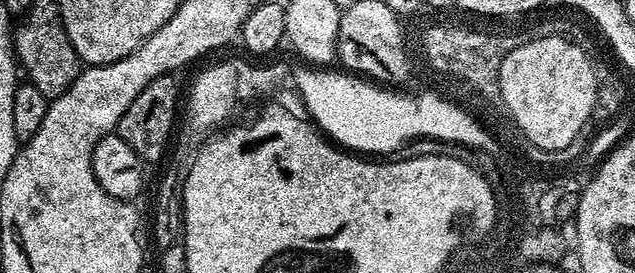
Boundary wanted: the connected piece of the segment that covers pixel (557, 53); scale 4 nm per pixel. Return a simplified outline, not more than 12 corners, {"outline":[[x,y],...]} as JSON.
{"outline":[[561,34],[500,67],[525,138],[565,149],[592,122],[591,59]]}

